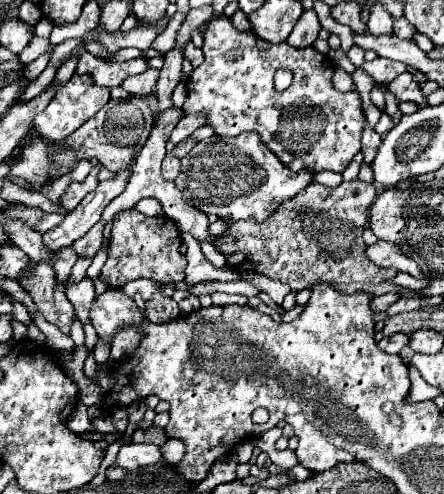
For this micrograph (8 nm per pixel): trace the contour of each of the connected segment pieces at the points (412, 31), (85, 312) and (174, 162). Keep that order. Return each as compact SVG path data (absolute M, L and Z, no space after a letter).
M402 17L402 19L396 19L396 35L398 35L400 39L408 39L408 41L412 41L416 33L418 33L416 27L412 27L404 17Z
M82 279L80 283L76 285L70 285L66 289L66 295L68 295L68 301L74 305L76 309L76 315L80 319L82 325L88 325L90 323L90 307L96 299L96 293L94 293L94 283L92 279Z
M166 155L162 161L162 177L166 181L174 181L178 171L180 171L180 159L174 155Z

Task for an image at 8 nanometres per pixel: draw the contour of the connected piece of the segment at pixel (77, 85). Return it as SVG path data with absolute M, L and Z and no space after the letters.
M72 75L72 79L54 95L50 105L40 115L34 117L34 129L50 141L64 141L92 115L96 115L96 111L100 111L100 107L104 107L108 99L110 99L110 91L104 87L96 87L92 79L88 79L88 75Z

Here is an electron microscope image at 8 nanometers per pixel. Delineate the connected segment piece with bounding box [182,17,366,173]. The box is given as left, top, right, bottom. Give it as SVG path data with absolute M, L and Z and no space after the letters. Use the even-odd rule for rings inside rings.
M214 17L204 29L204 63L194 69L186 83L188 99L184 103L186 115L202 113L206 115L206 125L214 129L216 135L238 135L242 131L260 133L266 147L292 171L310 169L314 173L330 169L342 173L354 155L360 151L362 129L366 125L366 115L362 107L362 97L358 91L336 91L332 85L330 59L316 51L314 47L292 47L284 43L268 43L256 37L252 31L238 31L228 17ZM278 69L290 69L294 73L292 85L278 93L274 91L272 77Z

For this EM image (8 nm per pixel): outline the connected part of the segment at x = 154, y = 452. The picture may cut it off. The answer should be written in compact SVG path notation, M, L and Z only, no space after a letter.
M126 443L120 447L120 453L114 461L114 465L120 465L128 471L138 471L142 467L150 467L160 463L162 457L162 449L154 443Z

